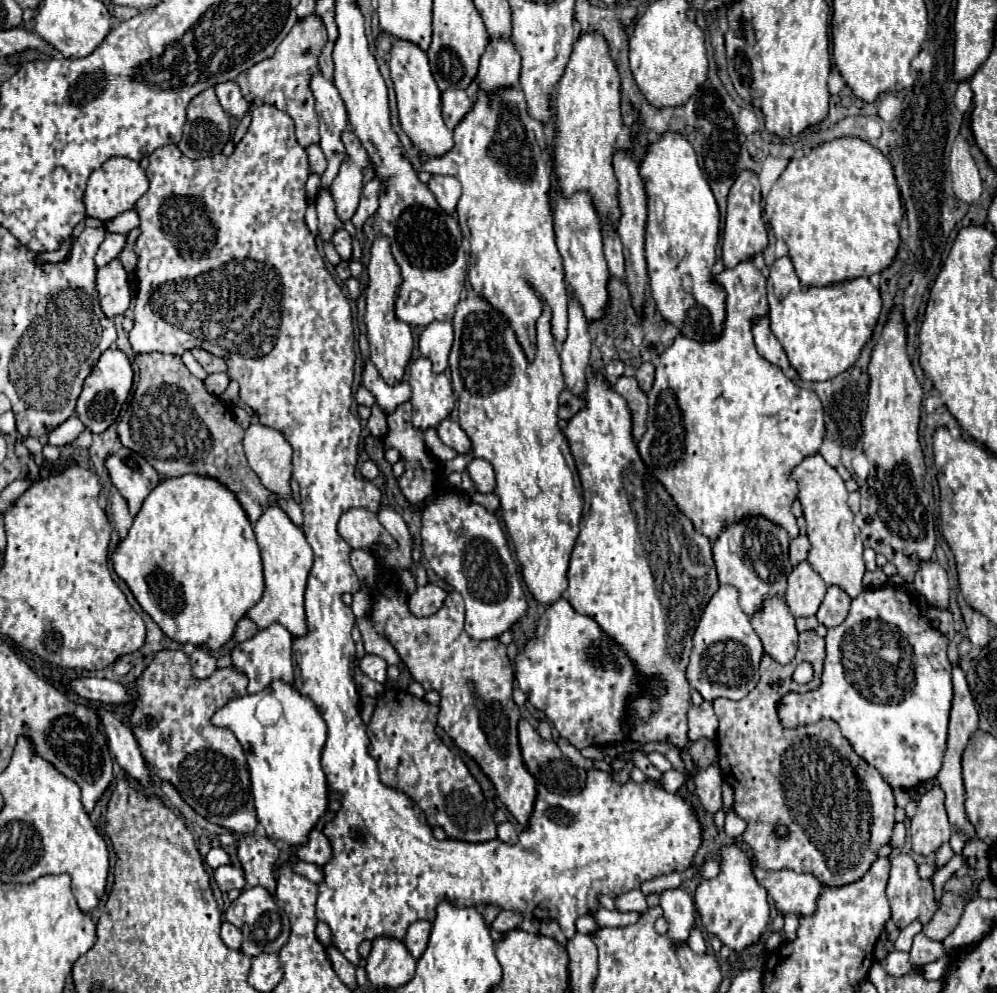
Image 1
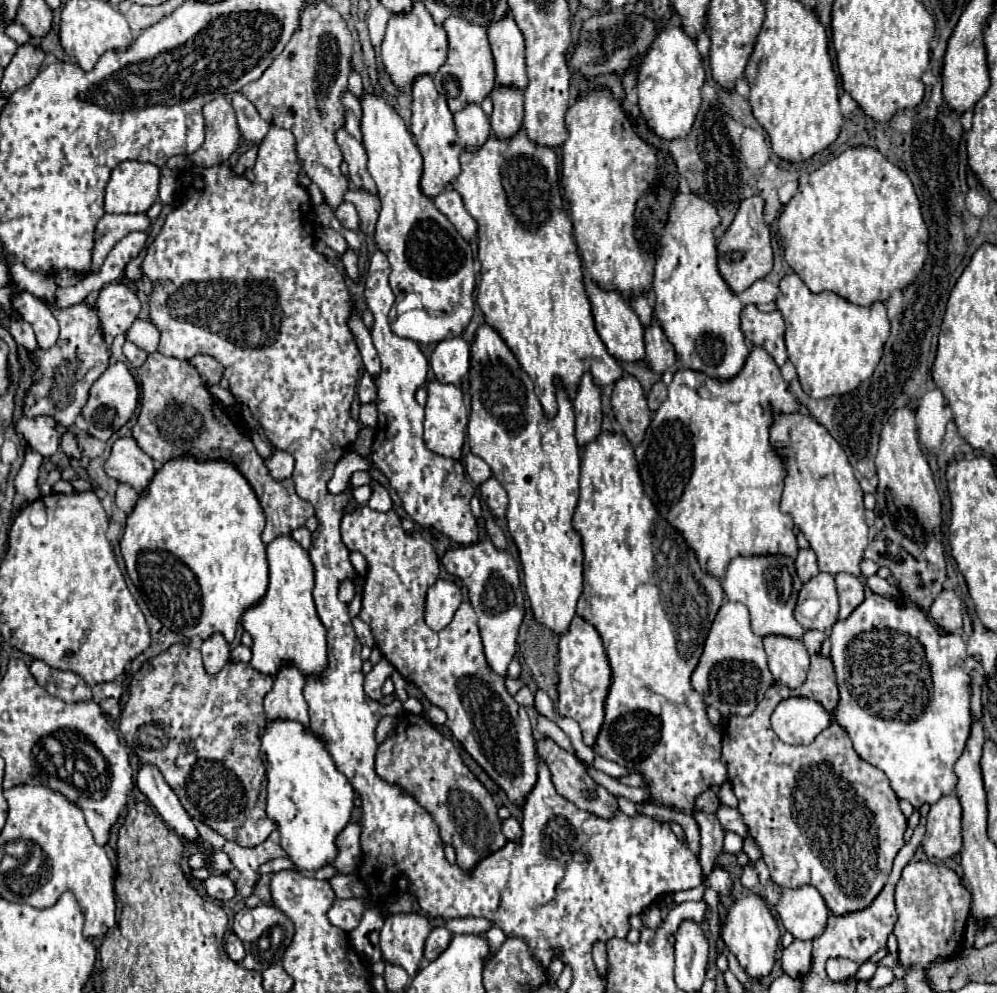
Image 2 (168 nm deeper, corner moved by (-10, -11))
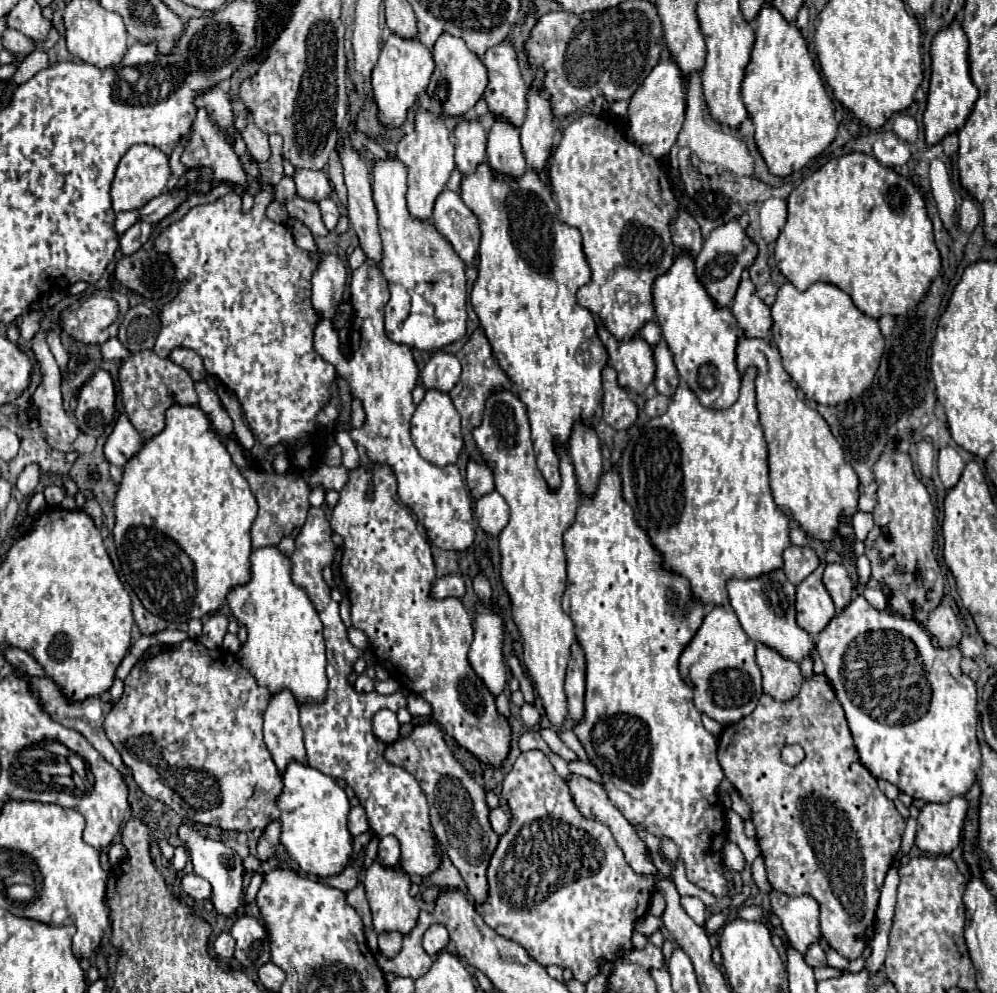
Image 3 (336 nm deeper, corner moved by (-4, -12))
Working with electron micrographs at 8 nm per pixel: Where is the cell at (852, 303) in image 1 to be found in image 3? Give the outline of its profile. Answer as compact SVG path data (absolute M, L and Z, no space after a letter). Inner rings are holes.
M784 283L772 305L772 321L772 337L782 353L784 369L806 399L838 405L856 399L872 385L884 337L878 321L860 313L850 295L836 285L814 283L810 289L798 291L792 283Z

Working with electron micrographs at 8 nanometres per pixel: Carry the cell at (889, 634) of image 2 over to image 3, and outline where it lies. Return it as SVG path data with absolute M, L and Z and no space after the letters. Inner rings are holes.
M858 595L850 605L844 607L844 611L840 615L836 615L828 627L818 635L816 641L816 651L826 667L826 677L838 697L838 701L842 703L842 709L846 713L848 719L848 727L852 731L854 737L854 745L858 751L858 757L862 761L862 765L874 775L874 777L882 777L890 783L894 783L900 791L908 793L912 799L924 799L924 801L932 801L932 803L948 803L952 797L964 795L972 783L976 781L976 773L980 769L980 749L978 749L978 739L976 739L976 725L978 725L978 711L976 711L976 683L962 673L960 669L960 661L962 661L962 653L958 647L952 649L940 649L938 645L932 643L930 633L916 621L912 619L904 619L896 613L888 613L888 611L876 611L862 595Z

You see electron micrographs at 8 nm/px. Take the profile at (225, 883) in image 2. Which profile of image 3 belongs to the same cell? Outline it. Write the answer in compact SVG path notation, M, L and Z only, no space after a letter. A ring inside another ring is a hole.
M186 873L182 877L182 889L194 899L194 901L204 901L208 899L208 893L212 893L208 881L204 881L200 875L196 873Z

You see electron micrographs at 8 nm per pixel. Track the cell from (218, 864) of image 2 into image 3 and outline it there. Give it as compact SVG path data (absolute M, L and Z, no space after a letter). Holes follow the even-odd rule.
M180 825L178 835L184 841L184 845L188 847L188 853L190 853L192 865L194 865L194 873L204 877L212 885L210 901L214 905L214 911L222 917L232 917L238 911L240 903L242 903L242 877L244 877L242 857L236 851L232 851L230 847L226 847L224 843L198 835L188 825Z

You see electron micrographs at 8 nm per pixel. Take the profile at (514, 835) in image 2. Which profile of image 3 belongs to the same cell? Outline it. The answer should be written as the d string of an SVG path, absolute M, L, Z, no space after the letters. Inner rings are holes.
M496 807L490 811L490 825L498 835L504 835L510 827L510 815L506 811L502 811L500 807Z

